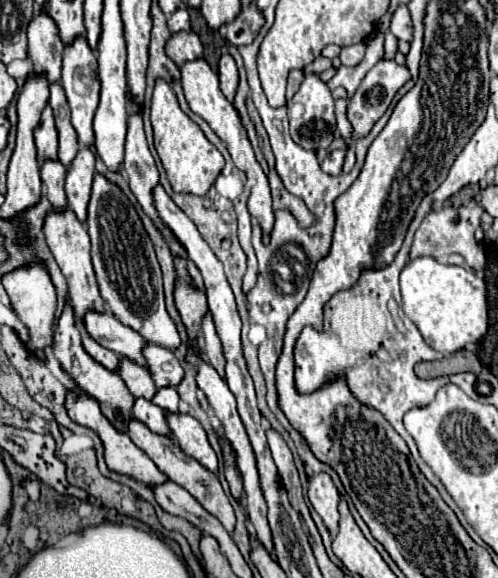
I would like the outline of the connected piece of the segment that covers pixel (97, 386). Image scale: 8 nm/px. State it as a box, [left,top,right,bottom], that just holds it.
[54,302,134,432]

